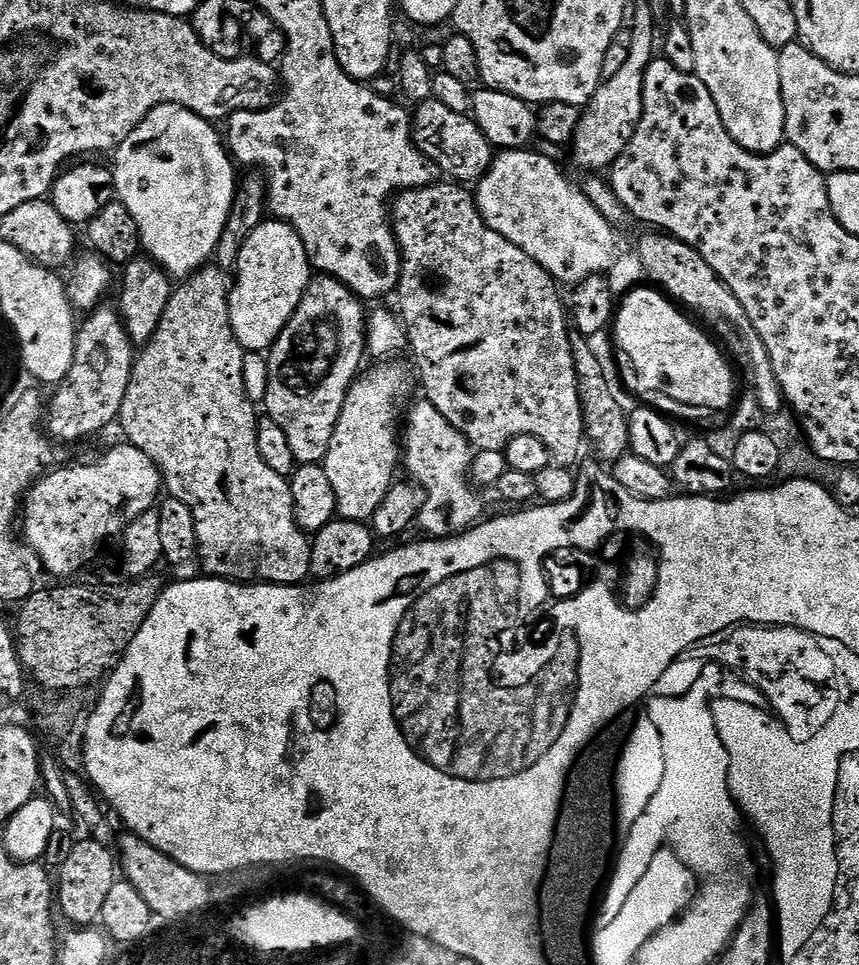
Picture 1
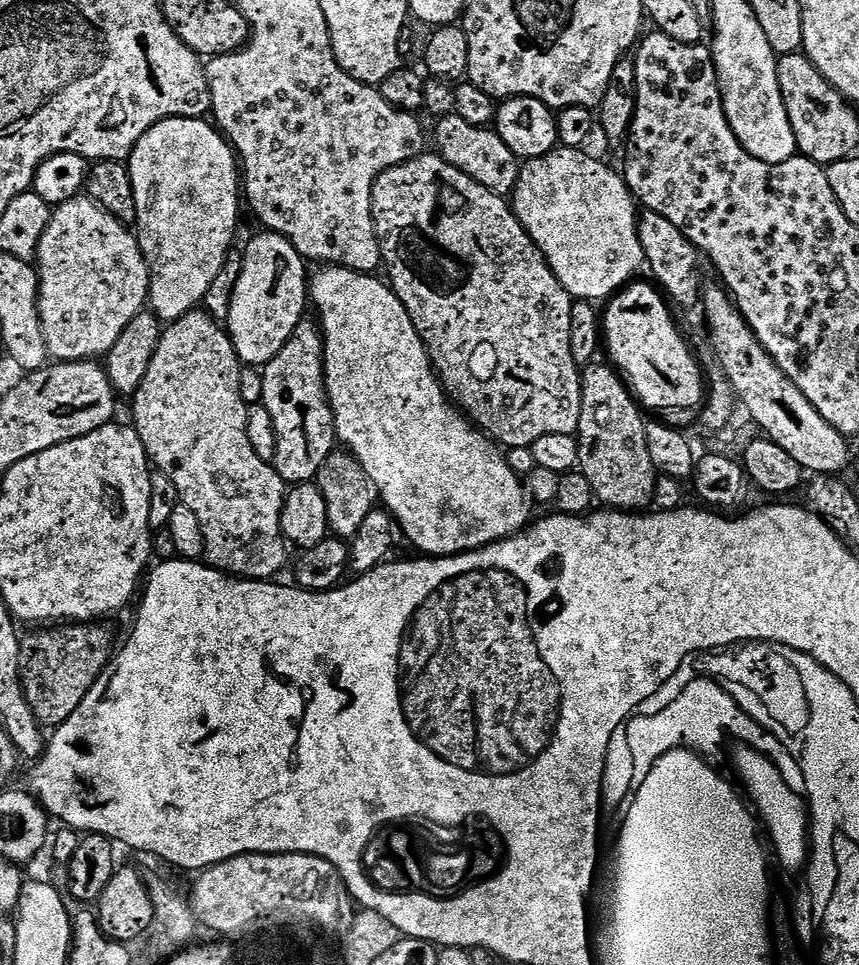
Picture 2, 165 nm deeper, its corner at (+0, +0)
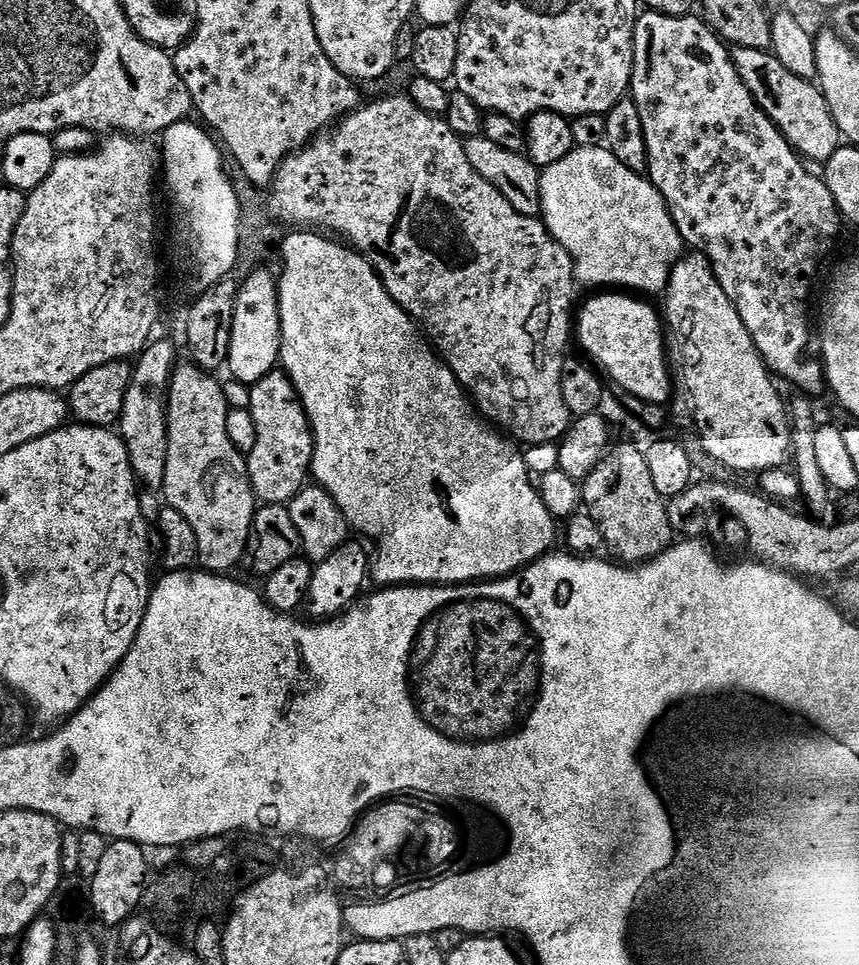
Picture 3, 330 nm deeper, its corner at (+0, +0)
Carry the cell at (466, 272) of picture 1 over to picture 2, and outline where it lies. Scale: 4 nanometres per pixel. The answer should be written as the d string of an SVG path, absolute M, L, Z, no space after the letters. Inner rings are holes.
M425 154L402 166L386 170L376 179L372 191L372 213L376 237L380 243L380 258L383 267L388 267L387 283L402 302L402 306L406 306L428 350L428 357L432 360L436 375L453 405L485 436L505 449L529 447L538 442L538 438L546 438L546 434L576 436L580 430L582 372L574 362L574 354L570 350L570 318L574 301L572 295L562 286L562 282L558 282L554 270L550 270L546 258L538 250L530 234L526 234L522 222L518 222L511 203L505 197L486 190L486 186L482 186L474 178L462 174L462 170L450 166L450 162L443 160L439 154Z

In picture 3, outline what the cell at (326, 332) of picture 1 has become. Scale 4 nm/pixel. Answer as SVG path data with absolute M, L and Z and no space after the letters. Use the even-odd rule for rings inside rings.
M273 370L258 383L251 385L250 406L248 413L254 418L256 437L252 440L252 448L246 453L248 461L248 477L257 501L264 504L287 505L305 487L312 467L312 428L308 424L308 416L300 402L300 396L294 390L288 375L282 370Z

